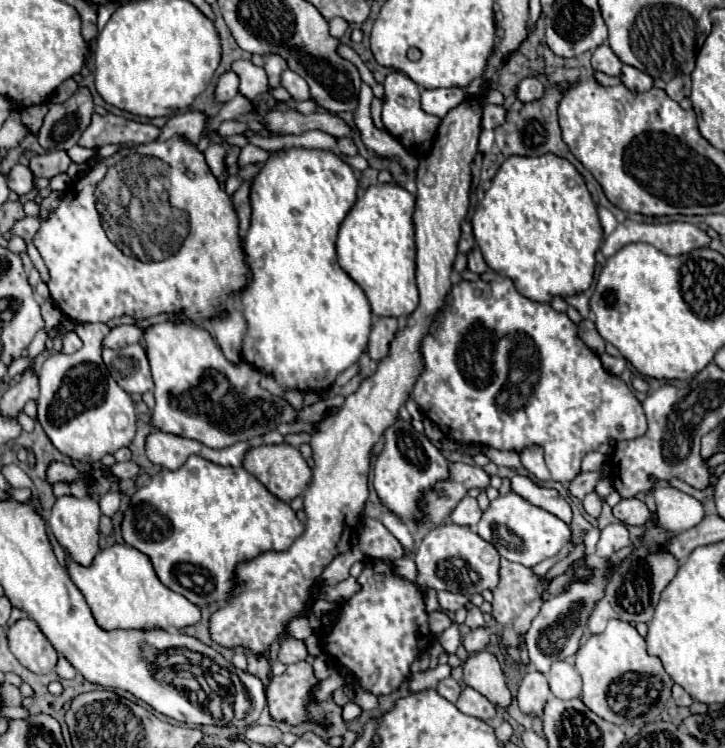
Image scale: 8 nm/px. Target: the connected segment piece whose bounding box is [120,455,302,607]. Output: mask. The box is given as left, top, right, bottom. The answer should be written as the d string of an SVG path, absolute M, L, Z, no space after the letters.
M190 455L182 467L158 471L148 485L140 487L130 497L130 511L124 511L120 531L128 545L152 559L158 579L168 589L184 595L194 605L204 607L226 601L230 577L234 575L234 565L238 565L238 561L248 561L264 551L288 549L302 535L302 523L290 505L276 499L244 467L222 467L198 455Z

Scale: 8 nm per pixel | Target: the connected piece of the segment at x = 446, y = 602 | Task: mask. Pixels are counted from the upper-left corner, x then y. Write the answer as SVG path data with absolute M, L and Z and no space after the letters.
M438 591L438 603L442 611L450 611L456 613L460 607L464 607L468 603L468 599L460 593L450 593L450 591Z

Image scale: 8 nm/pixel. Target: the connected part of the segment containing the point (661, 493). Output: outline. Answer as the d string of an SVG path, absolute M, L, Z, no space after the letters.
M674 487L656 489L654 497L656 497L658 525L662 525L670 533L682 533L698 525L704 517L704 505L698 499Z

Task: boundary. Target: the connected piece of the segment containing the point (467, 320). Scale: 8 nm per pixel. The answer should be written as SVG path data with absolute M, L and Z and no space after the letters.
M499 277L490 283L484 283L484 281L456 283L454 289L450 291L450 297L446 299L446 309L442 309L442 313L438 313L438 317L434 319L434 329L430 329L430 333L426 335L426 341L422 341L422 357L426 361L426 369L414 385L412 399L420 405L422 413L430 421L434 421L450 441L456 441L462 445L472 445L472 447L494 447L500 451L516 451L516 453L520 453L522 449L526 449L530 445L540 445L544 449L544 461L546 461L554 481L570 483L580 473L582 457L590 451L596 451L602 443L612 441L612 439L614 441L638 439L648 429L646 415L644 415L644 409L642 409L642 403L638 401L638 397L630 391L630 387L618 375L610 375L602 367L602 361L598 359L598 355L580 341L580 337L576 335L576 323L572 323L566 313L554 311L550 303L534 303L534 301L522 297L512 281L505 277Z

